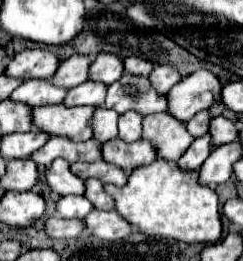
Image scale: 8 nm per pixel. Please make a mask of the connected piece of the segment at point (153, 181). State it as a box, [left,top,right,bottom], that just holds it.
[104,160,222,244]

